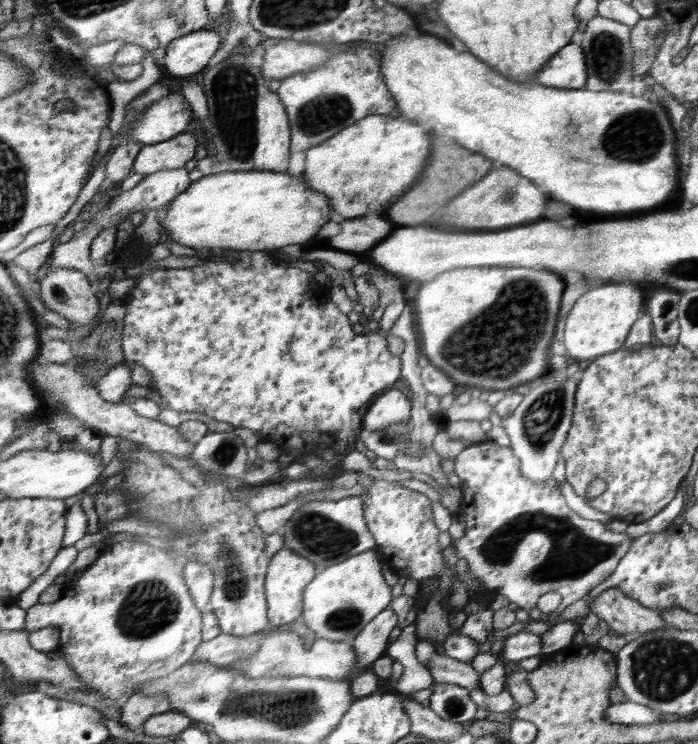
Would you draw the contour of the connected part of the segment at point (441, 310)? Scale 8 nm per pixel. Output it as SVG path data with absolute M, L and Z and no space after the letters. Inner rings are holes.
M491 266L491 267L469 267L450 270L441 274L438 274L436 278L428 278L418 283L418 294L410 294L414 296L416 302L412 302L414 307L414 315L418 318L418 330L422 334L422 352L428 356L428 360L444 372L457 384L482 388L483 390L512 390L518 386L518 384L524 384L524 382L530 382L535 380L538 376L546 373L548 370L548 346L550 346L550 340L554 336L554 326L556 326L556 316L558 316L558 310L560 310L560 298L562 298L562 292L564 292L564 282L558 280L556 274L550 274L546 270L536 270L532 268L525 268L520 266Z

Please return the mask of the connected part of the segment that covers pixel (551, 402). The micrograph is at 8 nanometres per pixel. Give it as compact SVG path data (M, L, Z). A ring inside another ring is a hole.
M567 376L558 380L546 378L545 382L541 382L524 395L512 414L501 420L501 427L509 438L509 446L521 462L522 474L535 479L535 482L545 482L551 478L556 463L562 456L560 451L566 444L567 433L572 424L579 378L579 376Z

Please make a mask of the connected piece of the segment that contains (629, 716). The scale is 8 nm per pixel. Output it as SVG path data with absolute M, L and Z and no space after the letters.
M625 700L622 703L609 703L604 706L605 717L613 723L621 725L642 725L654 724L665 719L661 713L657 713L649 706Z

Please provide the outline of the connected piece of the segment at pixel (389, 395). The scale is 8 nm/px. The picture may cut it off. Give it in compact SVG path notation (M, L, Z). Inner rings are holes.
M388 390L368 409L364 428L380 431L404 420L410 420L410 400L400 390Z

